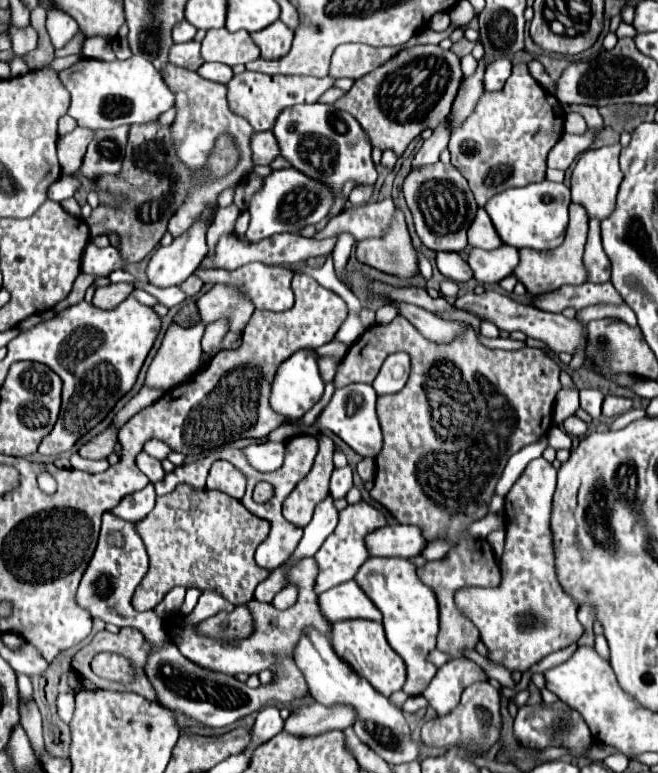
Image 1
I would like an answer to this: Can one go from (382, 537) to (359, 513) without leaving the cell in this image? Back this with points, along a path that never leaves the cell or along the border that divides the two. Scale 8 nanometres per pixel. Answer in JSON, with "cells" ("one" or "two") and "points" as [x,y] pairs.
{"cells":"two","points":[[370,557],[368,548],[365,546],[365,536],[368,536],[371,532],[373,532],[373,530],[385,527],[388,524]]}

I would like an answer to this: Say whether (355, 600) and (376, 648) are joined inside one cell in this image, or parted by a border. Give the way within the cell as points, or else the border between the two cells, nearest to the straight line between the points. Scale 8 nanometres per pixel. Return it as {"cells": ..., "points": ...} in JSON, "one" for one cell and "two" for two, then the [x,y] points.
{"cells":"two","points":[[331,623],[352,619],[372,620],[377,622],[382,621]]}

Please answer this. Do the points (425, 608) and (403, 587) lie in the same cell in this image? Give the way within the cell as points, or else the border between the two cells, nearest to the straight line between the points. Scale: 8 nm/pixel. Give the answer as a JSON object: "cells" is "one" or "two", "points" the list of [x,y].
{"cells":"one","points":[[424,608]]}

